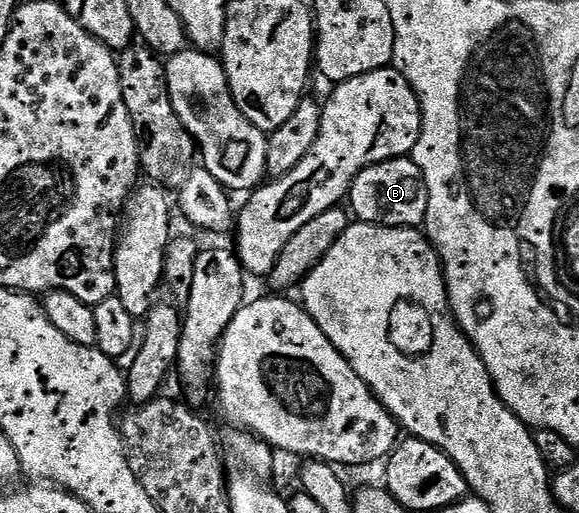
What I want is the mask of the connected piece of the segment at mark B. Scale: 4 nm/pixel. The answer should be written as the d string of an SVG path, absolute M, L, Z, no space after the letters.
M409 157L388 159L385 163L376 163L363 169L363 173L355 177L347 196L347 203L350 203L348 206L360 222L373 223L376 227L412 227L414 229L420 228L425 222L428 200L429 194L423 173L419 165Z

